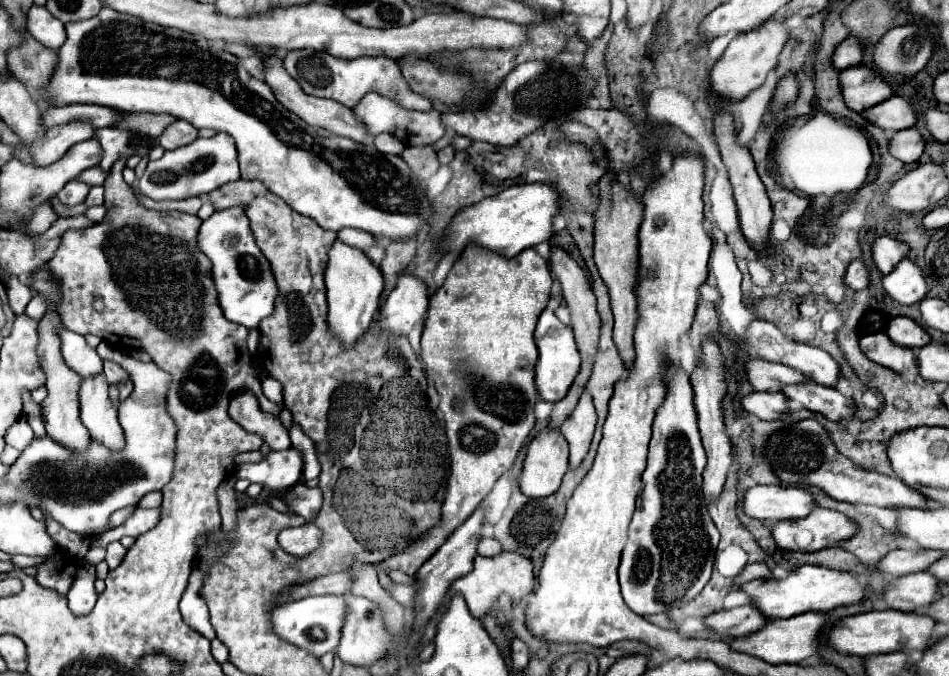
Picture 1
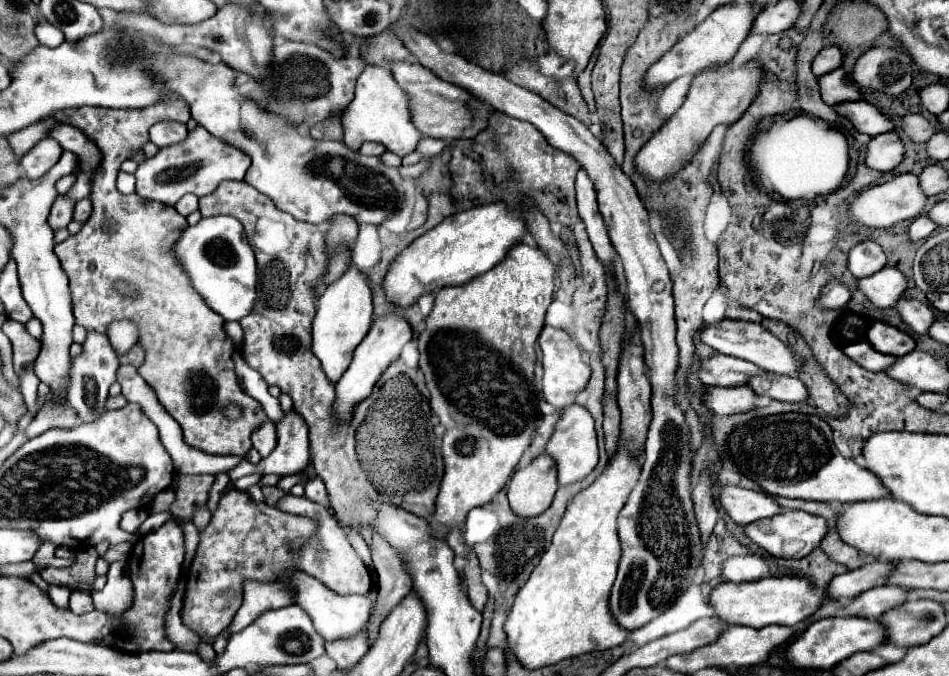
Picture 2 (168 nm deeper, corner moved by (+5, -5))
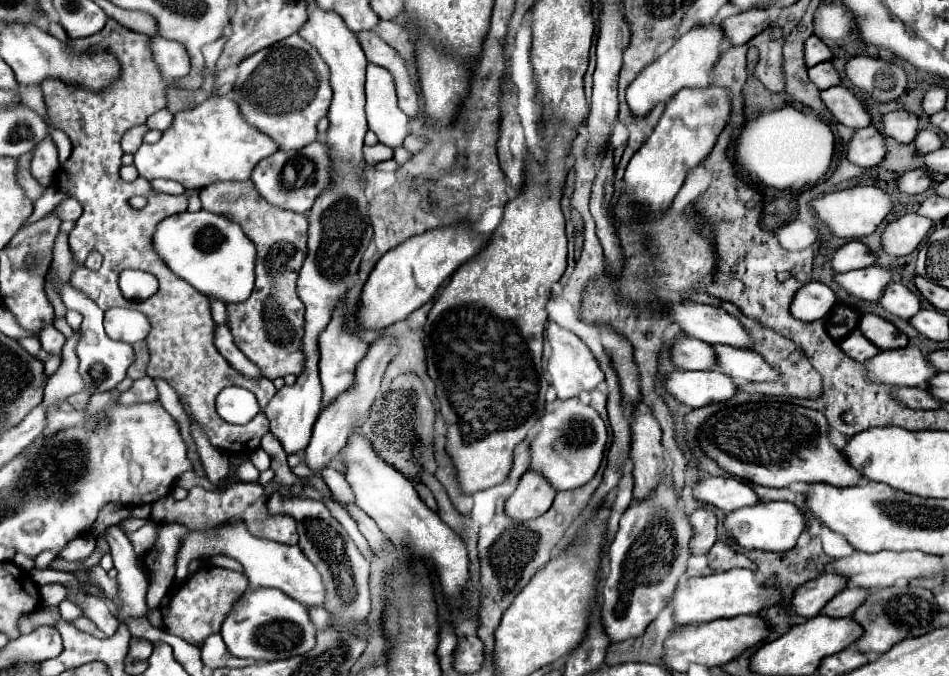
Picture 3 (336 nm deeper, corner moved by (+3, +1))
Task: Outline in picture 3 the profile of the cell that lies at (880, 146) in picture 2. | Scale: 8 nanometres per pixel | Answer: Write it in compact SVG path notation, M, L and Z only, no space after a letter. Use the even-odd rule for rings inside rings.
M874 127L856 129L846 149L848 161L858 167L874 167L884 159L884 155L884 139Z

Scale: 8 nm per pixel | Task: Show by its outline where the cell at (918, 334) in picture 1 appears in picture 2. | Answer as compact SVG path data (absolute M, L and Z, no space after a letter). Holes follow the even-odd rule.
M880 321L870 327L868 343L880 353L896 355L896 357L902 357L916 349L916 341L908 333Z

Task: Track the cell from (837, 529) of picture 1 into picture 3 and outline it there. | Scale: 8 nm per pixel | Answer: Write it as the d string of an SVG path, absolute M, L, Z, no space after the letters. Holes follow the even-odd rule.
M758 501L758 505L742 507L726 515L724 527L730 537L744 549L760 549L760 551L788 551L796 545L800 533L806 527L806 517L790 503L784 501Z

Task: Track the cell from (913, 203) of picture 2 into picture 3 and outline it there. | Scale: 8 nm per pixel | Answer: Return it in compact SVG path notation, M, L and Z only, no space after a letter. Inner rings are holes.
M868 185L868 187L852 187L842 189L834 193L826 193L812 201L812 207L820 221L826 223L830 233L840 239L860 239L876 231L876 227L884 221L884 217L892 211L892 201L886 191L880 187Z

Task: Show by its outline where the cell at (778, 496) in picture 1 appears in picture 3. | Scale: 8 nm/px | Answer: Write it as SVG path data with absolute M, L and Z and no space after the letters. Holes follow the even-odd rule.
M704 477L696 483L694 497L726 513L758 503L758 495L750 489L750 485L734 477Z

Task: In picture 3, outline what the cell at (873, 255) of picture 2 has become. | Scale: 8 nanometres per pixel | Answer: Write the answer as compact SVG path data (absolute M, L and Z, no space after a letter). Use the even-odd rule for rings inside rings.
M850 241L834 253L832 269L834 269L834 273L844 273L844 271L852 271L852 269L870 267L874 261L876 261L876 257L870 253L870 249L866 245L862 245L860 241Z

